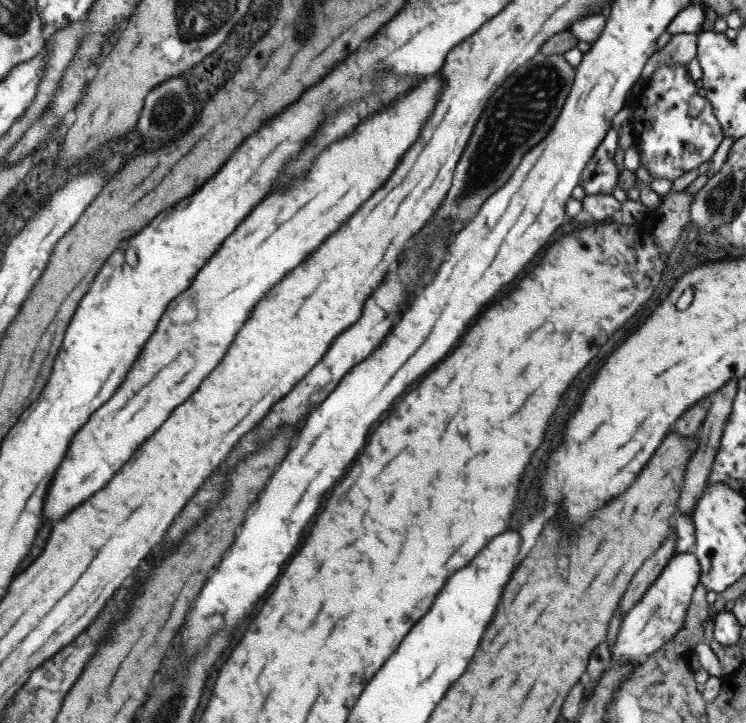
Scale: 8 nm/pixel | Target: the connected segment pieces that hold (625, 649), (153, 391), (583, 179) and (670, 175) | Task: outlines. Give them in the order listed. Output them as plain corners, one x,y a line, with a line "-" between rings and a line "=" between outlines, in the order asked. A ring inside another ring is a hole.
692,550
673,554
653,584
622,618
615,643
609,649
610,666
617,663
639,664
678,632
693,588
698,585
699,573
699,563
=
440,72
419,79
413,88
404,92
395,102
376,110
365,120
360,120
351,132
325,147
313,160
303,180
297,180
289,192
273,192
273,196
261,199
241,220
241,224
221,242
219,250
195,273
187,290
181,291
179,296
175,296
175,300
171,300
171,304
167,304
151,338
143,344
145,350
141,350
141,354
131,364
123,384
120,385
121,388
117,387
117,392
111,396
111,400
103,402
71,437
63,460
55,470
51,484
47,486
47,496
43,498
43,524
61,520
71,508
79,506
93,492
103,488
107,480
129,460
137,447
167,420
169,414
179,407
183,400
187,400
187,397
195,392
201,380
219,364
233,336
251,312
253,304
269,290
269,286
277,284
281,276
286,275
285,272
293,270
310,255
326,236
339,228
339,225
342,225
344,220
388,179
399,157
411,147
411,144
415,144
419,129
423,121
428,119
441,87
=
617,120
611,122
611,130
606,132
603,141
592,152
585,168
581,171
577,186
583,188
585,195
613,194
616,187
617,176
621,169
613,163
613,154
617,148
619,126
=
681,63
657,66
648,76
646,85
633,98
631,107
631,119
629,120
631,136
639,150
641,166
653,179
667,178
673,181
683,172
697,168
702,162
711,158
724,137
720,124
713,116
711,105
707,99
701,97
694,82
689,79
685,65

